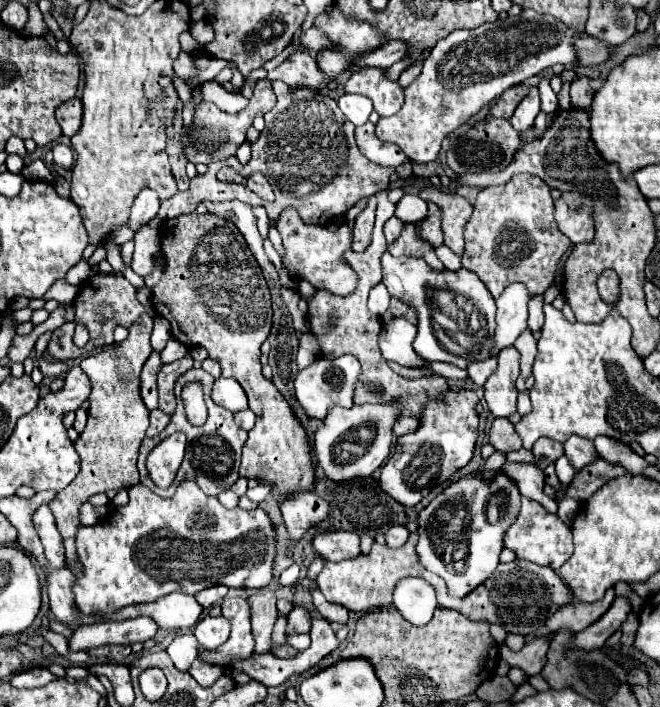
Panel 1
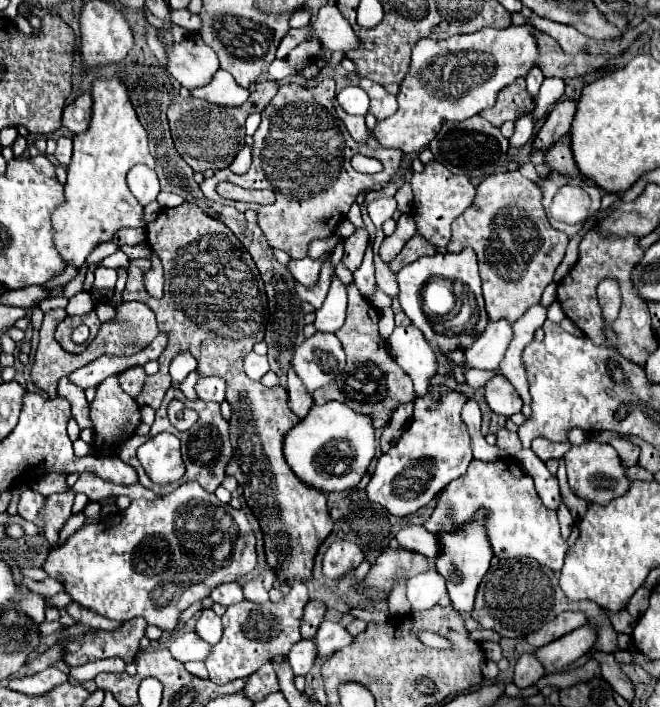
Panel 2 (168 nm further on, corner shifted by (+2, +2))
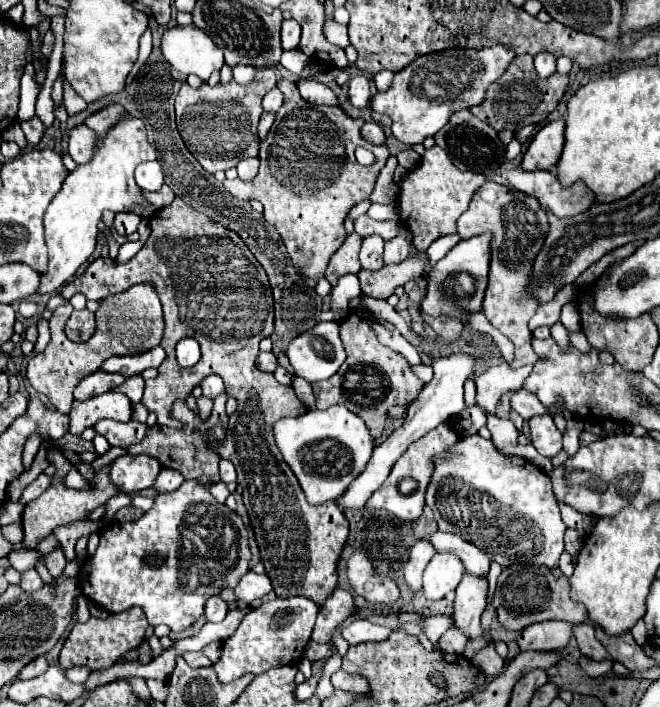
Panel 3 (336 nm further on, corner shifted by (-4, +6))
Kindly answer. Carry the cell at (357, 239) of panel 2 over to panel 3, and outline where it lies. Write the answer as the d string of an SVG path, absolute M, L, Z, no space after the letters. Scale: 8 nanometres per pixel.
M350 233L346 237L346 241L342 243L342 247L330 257L330 263L326 269L326 279L330 281L332 287L338 283L338 279L342 275L360 271L360 263L358 263L360 243L362 243L362 237L358 237L358 233Z

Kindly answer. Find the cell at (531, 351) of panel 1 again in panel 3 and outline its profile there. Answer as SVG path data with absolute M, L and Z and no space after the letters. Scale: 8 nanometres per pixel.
M550 415L542 417L532 417L528 421L530 435L532 435L532 445L536 451L544 457L554 457L562 449L562 433L556 429L554 421Z

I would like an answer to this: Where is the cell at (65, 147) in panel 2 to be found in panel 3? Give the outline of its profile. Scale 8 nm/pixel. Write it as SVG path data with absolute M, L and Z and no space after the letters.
M80 125L76 129L72 129L70 133L70 141L68 141L68 153L76 163L88 163L98 147L98 139L100 135L96 131L92 131L86 125Z

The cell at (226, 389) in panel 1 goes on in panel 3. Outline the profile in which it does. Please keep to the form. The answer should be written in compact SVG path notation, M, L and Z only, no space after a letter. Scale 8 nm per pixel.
M208 375L204 381L202 381L202 391L204 391L204 397L218 397L220 393L224 393L224 381L218 377L218 375Z

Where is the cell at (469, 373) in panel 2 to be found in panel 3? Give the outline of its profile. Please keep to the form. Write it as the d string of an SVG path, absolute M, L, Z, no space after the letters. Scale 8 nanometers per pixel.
M508 363L490 367L486 373L476 377L476 389L478 389L476 403L482 405L482 409L488 411L490 415L496 413L500 397L508 391L518 391L532 370L533 364L524 365L520 369L510 369Z

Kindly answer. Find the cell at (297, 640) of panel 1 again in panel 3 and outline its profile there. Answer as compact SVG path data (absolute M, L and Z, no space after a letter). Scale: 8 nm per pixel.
M306 597L264 601L258 609L252 609L242 619L234 635L222 643L222 657L214 665L218 679L222 683L230 683L242 677L244 673L260 675L272 667L298 663L302 657L302 639L304 639L304 649L306 649L306 643L310 641L310 635L312 635L316 615L318 615L318 605L314 605L314 601Z

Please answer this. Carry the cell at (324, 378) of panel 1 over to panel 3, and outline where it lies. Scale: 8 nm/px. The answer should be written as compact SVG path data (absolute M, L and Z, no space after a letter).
M318 323L310 331L294 337L286 349L296 375L314 383L332 377L346 359L338 337L338 323Z

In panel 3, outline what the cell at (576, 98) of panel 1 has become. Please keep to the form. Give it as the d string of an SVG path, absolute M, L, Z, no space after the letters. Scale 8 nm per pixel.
M552 121L544 125L528 145L524 159L522 159L522 169L524 171L540 171L540 169L552 169L562 153L564 147L564 121Z

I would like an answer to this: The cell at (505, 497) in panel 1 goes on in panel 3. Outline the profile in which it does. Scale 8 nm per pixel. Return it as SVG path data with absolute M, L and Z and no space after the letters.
M466 573L466 577L460 581L460 585L456 589L452 627L460 629L466 637L482 635L480 615L486 609L486 595L488 595L486 579L470 577Z

